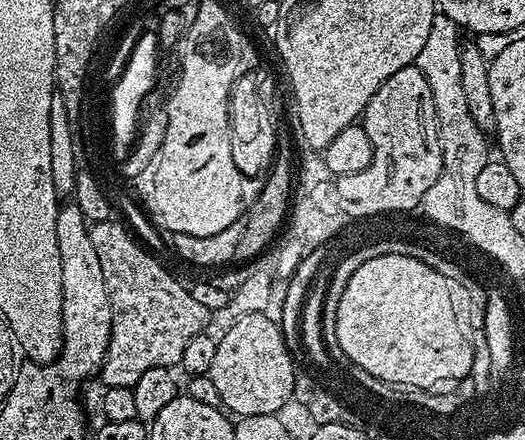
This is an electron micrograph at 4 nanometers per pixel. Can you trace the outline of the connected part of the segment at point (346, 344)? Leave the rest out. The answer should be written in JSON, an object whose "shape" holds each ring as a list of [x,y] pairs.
{"shape":[[[392,255],[366,261],[347,276],[345,292],[337,303],[338,345],[350,362],[372,374],[375,380],[394,382],[399,388],[426,389],[437,380],[471,376],[472,346],[460,328],[460,315],[452,304],[451,289],[442,273],[414,257]]]}

